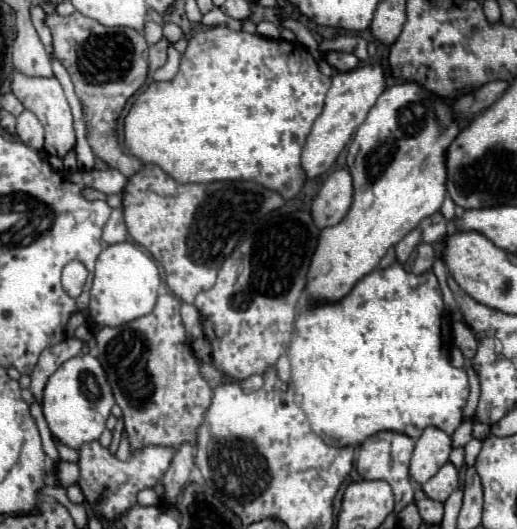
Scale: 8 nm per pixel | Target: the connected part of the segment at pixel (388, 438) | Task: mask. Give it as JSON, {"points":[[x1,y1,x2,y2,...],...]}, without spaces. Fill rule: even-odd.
{"points":[[381,431,371,435,369,439,365,439,359,447,359,457,357,457,357,473,363,479,383,479,391,485,393,493,395,493,395,507,407,507,409,503,413,503,415,499,415,491,411,487,411,479,409,479,409,459,413,453,415,441,407,435,401,433,393,433,393,431]]}

